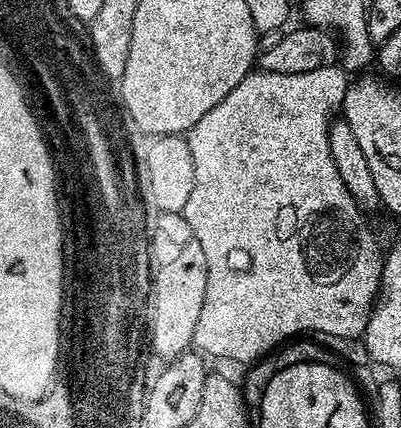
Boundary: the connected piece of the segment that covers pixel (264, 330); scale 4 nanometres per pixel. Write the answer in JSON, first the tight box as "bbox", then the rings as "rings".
{"bbox":[184,66,384,366],"rings":[[[327,66],[304,74],[252,70],[240,82],[240,86],[236,86],[236,90],[232,90],[232,94],[224,98],[224,102],[216,102],[216,106],[212,106],[212,110],[208,110],[208,114],[204,114],[204,118],[200,118],[200,122],[190,128],[186,141],[188,150],[192,150],[192,162],[196,166],[196,182],[192,186],[192,194],[188,197],[184,215],[188,226],[192,226],[192,234],[196,234],[196,238],[200,238],[200,246],[204,246],[208,270],[204,306],[200,308],[200,322],[196,322],[194,331],[193,347],[199,353],[207,357],[219,356],[222,360],[239,360],[246,366],[262,359],[283,342],[299,334],[323,332],[326,336],[361,337],[365,333],[366,323],[370,321],[370,313],[374,310],[374,301],[378,298],[382,282],[384,252],[383,249],[378,249],[378,240],[362,217],[365,216],[363,209],[359,208],[348,186],[344,186],[344,178],[340,178],[340,170],[332,160],[332,150],[328,142],[331,120],[335,115],[333,112],[336,112],[346,97],[346,77],[347,73],[338,66]]]}

